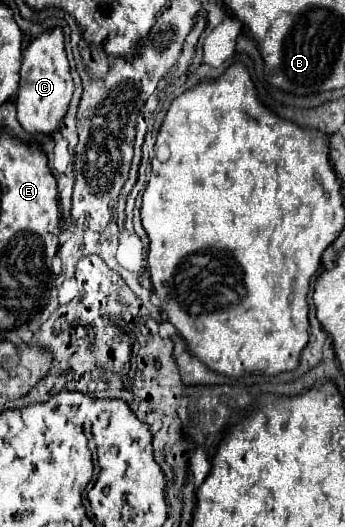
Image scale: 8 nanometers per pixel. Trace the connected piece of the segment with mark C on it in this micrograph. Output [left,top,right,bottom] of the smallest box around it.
[16,28,74,134]

